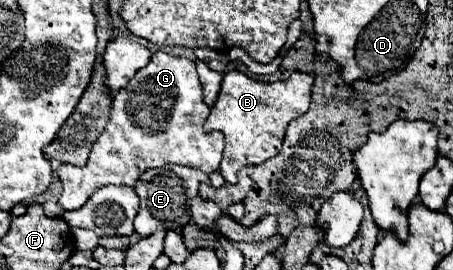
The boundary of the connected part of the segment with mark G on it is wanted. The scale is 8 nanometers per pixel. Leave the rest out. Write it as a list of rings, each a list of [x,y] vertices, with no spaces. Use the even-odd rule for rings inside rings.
[[[156,51],[152,61],[114,95],[110,121],[94,143],[88,163],[84,167],[62,165],[58,169],[64,185],[58,203],[64,211],[74,211],[100,187],[110,183],[134,187],[146,169],[158,169],[168,163],[186,165],[210,175],[220,165],[224,137],[218,131],[204,131],[208,113],[210,107],[202,101],[202,85],[194,61]]]

